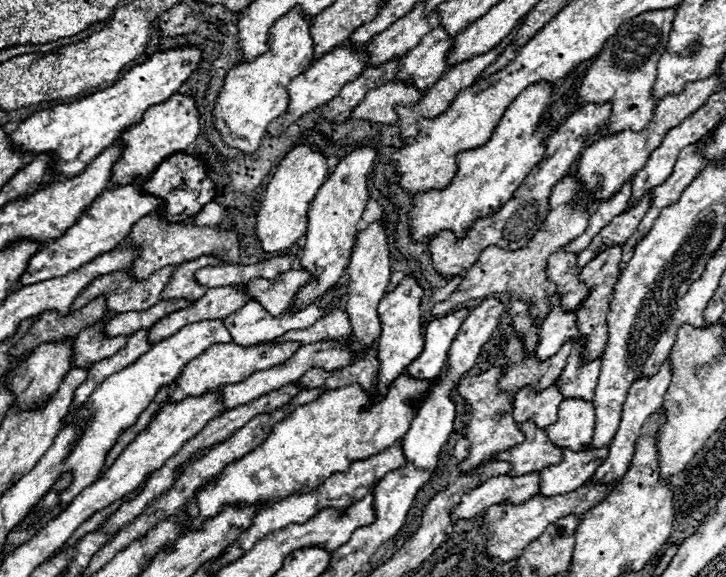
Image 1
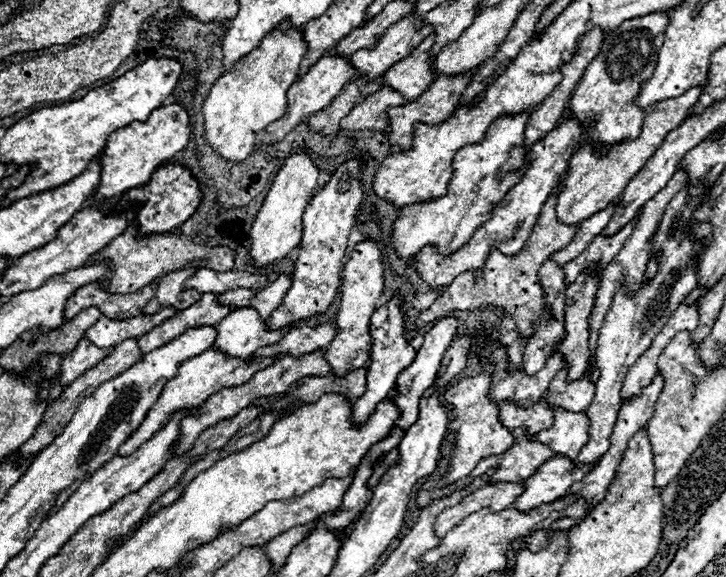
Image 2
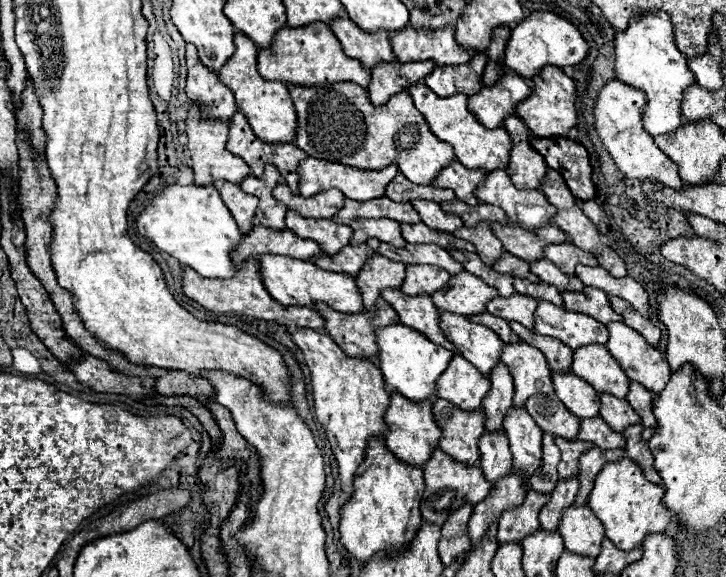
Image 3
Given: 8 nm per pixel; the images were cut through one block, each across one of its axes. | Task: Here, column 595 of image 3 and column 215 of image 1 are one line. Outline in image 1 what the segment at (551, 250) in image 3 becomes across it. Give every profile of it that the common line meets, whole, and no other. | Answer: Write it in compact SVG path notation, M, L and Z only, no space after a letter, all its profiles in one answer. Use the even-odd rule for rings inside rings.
M202 256L194 262L184 262L182 266L178 266L174 270L174 278L170 280L170 286L166 286L166 290L162 292L162 300L170 300L170 298L198 300L198 298L202 298L208 288L196 282L194 272L204 266L220 266L220 264L222 262L214 256Z

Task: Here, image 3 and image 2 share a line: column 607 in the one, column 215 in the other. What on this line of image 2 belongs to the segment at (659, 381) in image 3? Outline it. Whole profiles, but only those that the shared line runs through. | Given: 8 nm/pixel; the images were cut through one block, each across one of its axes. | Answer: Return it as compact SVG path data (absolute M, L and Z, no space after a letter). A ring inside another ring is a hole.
M238 308L216 324L218 342L214 348L238 358L250 358L258 348L278 342L290 332L290 326L268 330L266 322L254 308Z

